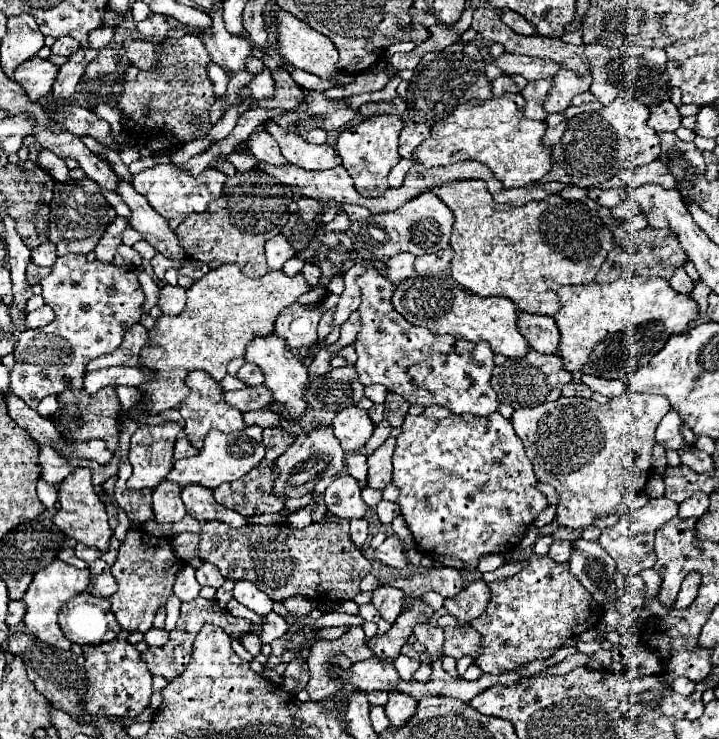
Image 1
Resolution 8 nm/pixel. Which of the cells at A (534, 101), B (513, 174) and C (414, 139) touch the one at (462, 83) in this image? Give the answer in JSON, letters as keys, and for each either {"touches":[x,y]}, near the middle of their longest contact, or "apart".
{"A":"apart","B":{"touches":[458,106]},"C":{"touches":[420,123]}}

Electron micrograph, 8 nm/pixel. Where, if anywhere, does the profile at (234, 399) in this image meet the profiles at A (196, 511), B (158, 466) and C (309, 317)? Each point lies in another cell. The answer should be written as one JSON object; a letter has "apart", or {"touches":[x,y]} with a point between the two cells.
{"A":"apart","B":"apart","C":"apart"}

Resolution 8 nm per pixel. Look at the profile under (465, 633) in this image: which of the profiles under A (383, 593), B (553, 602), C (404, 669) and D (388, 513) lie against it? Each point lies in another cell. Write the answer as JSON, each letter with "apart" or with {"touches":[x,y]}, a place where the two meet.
{"A":"apart","B":{"touches":[479,636]},"C":"apart","D":"apart"}

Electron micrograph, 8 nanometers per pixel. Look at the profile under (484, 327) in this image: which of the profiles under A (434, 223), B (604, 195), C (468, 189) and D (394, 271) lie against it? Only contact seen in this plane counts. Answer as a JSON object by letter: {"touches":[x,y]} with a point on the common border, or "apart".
{"A":"apart","B":"apart","C":{"touches":[491,296]},"D":{"touches":[405,278]}}

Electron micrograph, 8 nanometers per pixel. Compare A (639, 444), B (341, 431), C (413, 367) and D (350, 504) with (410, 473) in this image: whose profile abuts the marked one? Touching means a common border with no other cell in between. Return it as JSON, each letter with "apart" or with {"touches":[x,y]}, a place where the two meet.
{"A":{"touches":[524,449]},"B":"apart","C":{"touches":[460,414]},"D":"apart"}

